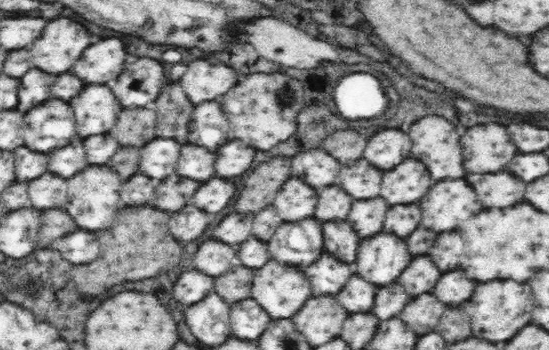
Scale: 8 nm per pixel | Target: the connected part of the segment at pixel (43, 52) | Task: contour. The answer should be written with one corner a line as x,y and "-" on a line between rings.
67,17
51,21
29,49
31,67
39,67
47,73
69,71
87,49
87,43
91,45
89,37
91,35
83,25

